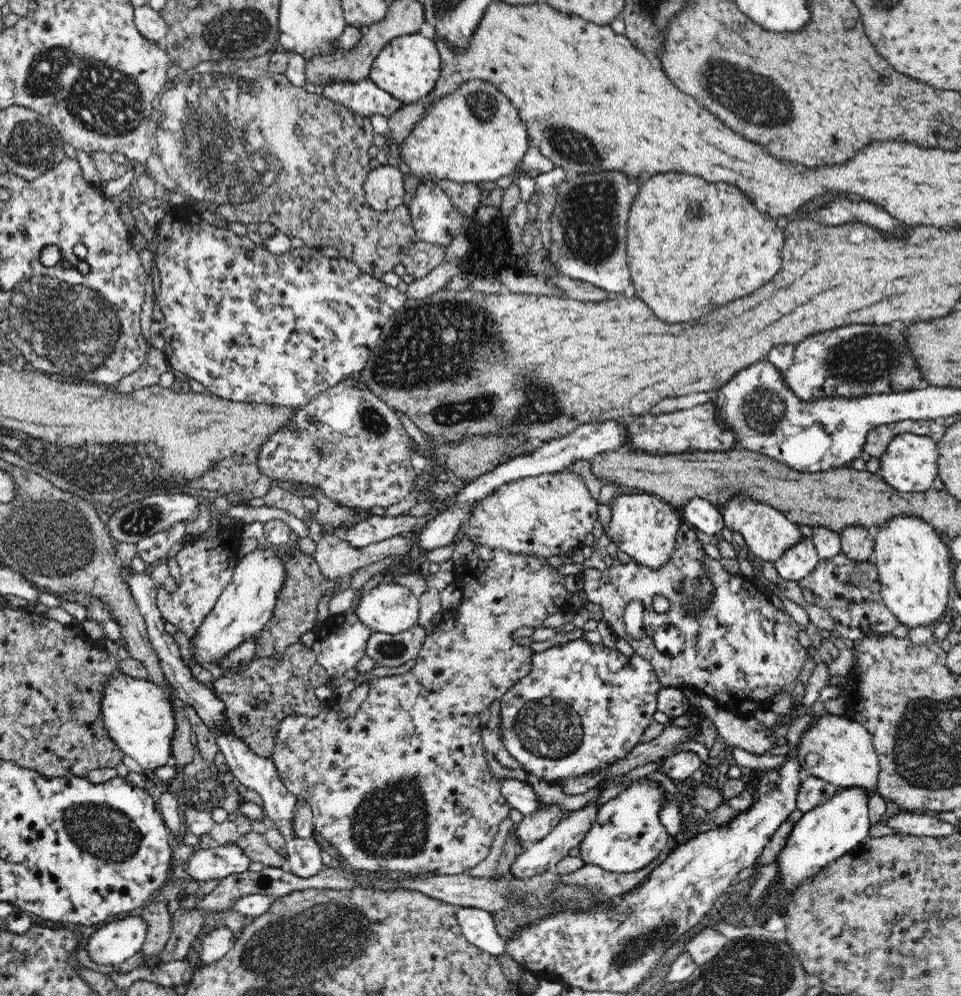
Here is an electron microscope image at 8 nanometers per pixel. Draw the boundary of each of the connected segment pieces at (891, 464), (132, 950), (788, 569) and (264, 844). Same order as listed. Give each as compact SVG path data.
M912 433L896 435L888 444L886 452L879 459L878 474L896 490L903 493L924 492L933 489L934 480L939 477L937 442L928 436Z
M133 913L106 922L88 937L84 947L92 962L118 966L140 952L145 938L146 921Z
M804 538L774 562L776 571L785 581L800 581L812 573L821 561L812 539Z
M250 832L246 836L240 836L236 843L251 858L251 862L262 862L266 867L276 868L287 862L285 850L274 850L262 834Z

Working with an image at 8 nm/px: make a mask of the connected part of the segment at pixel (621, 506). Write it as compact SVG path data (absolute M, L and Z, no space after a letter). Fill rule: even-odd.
M637 491L617 496L610 505L612 515L608 533L619 550L636 563L653 570L668 566L678 548L677 534L682 524L679 510L661 502L654 495Z

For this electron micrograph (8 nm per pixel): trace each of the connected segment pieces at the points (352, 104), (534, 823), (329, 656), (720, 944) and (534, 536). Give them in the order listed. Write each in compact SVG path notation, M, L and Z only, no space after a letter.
M366 78L358 84L334 82L334 84L326 85L326 88L323 89L323 97L336 104L346 106L366 118L370 118L373 114L384 114L388 117L403 106L396 98L370 81L370 78Z
M554 805L538 809L531 815L524 815L514 828L514 837L522 848L528 847L550 834L562 820L562 810Z
M354 614L330 616L316 632L311 647L316 655L316 662L323 666L328 677L344 680L346 672L354 669L358 660L364 658L368 636L373 632Z
M706 927L690 939L685 948L692 955L696 966L701 967L716 956L727 945L727 942L726 936L717 928Z
M574 471L521 478L502 485L493 495L481 500L471 510L471 517L461 524L454 544L422 556L429 564L448 561L460 536L468 534L474 545L548 559L584 545L584 537L592 532L594 522L598 520L596 510L596 500L590 495L584 479Z

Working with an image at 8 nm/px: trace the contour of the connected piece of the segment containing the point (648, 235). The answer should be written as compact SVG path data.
M660 173L656 176L644 178L639 185L638 194L634 198L630 214L627 220L627 265L630 269L631 282L636 288L636 296L640 300L644 300L652 312L668 324L676 324L676 322L688 322L688 320L698 320L704 314L736 300L742 298L754 290L758 290L760 286L764 286L766 282L770 282L770 278L776 276L776 272L780 270L780 256L782 256L782 246L784 246L784 234L782 230L776 226L776 220L772 220L766 214L760 214L756 210L756 206L732 184L724 184L724 182L704 182L698 176L686 173Z

